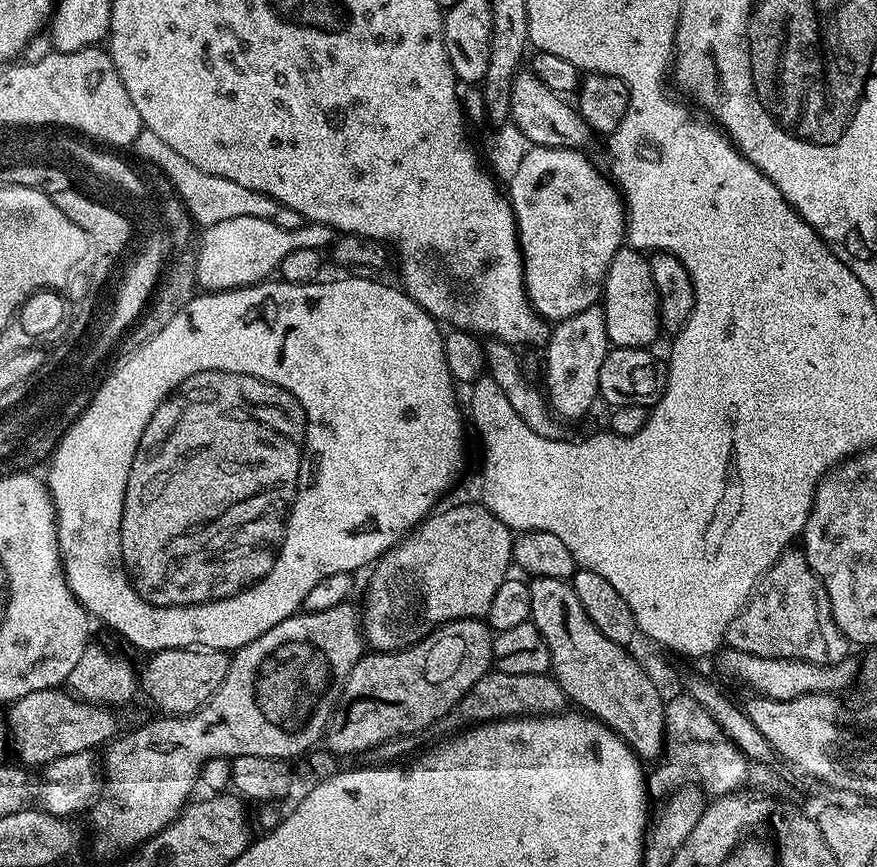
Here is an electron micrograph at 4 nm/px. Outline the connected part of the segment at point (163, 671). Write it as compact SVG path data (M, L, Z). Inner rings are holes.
M171 648L161 652L151 653L147 657L148 665L144 672L139 673L138 688L156 708L161 708L161 713L170 716L190 716L196 712L207 700L222 686L222 678L226 678L226 670L230 666L232 656L227 651L218 648Z

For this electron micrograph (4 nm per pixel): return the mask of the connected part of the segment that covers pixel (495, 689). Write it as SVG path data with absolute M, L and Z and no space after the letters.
M490 670L460 699L458 713L469 725L488 724L491 720L510 720L522 716L555 716L566 708L560 684L548 674L506 674Z

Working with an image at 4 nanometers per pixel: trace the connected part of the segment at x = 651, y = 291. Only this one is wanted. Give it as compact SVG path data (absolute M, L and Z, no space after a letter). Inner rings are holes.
M622 246L614 254L614 258L610 262L610 270L606 274L604 279L604 290L602 293L602 307L604 310L604 317L606 318L606 330L608 331L608 343L609 345L617 348L648 348L652 346L652 343L656 340L656 335L661 335L662 329L660 327L660 307L658 306L658 290L654 286L654 278L650 274L650 266L648 265L649 257L643 252L637 252L635 248L631 246Z

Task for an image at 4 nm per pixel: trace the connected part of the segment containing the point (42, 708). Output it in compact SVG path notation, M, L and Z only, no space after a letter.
M60 688L34 690L22 698L11 701L6 717L10 748L21 765L43 766L66 754L92 752L107 745L113 739L112 712L108 706L89 704L77 698L71 691Z

